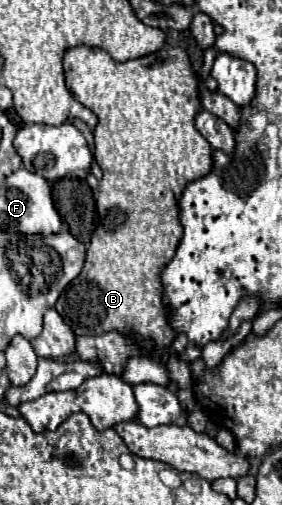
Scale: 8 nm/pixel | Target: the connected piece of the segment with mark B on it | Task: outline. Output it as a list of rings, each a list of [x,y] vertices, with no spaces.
[[[86,45],[66,51],[64,73],[66,85],[74,99],[98,115],[98,125],[94,129],[94,157],[96,163],[102,167],[104,177],[98,185],[96,197],[100,225],[92,235],[82,273],[66,289],[66,301],[62,297],[62,317],[78,337],[120,331],[154,339],[154,343],[168,351],[164,355],[164,365],[170,379],[180,385],[176,393],[180,405],[188,413],[196,411],[198,403],[192,397],[192,375],[188,363],[172,351],[176,331],[172,329],[168,311],[162,303],[160,273],[172,261],[176,247],[182,239],[178,199],[188,183],[208,175],[212,169],[214,149],[194,127],[194,119],[198,111],[202,111],[202,103],[198,99],[198,75],[192,71],[190,57],[182,47],[164,47],[158,53],[118,63],[104,49]]]

